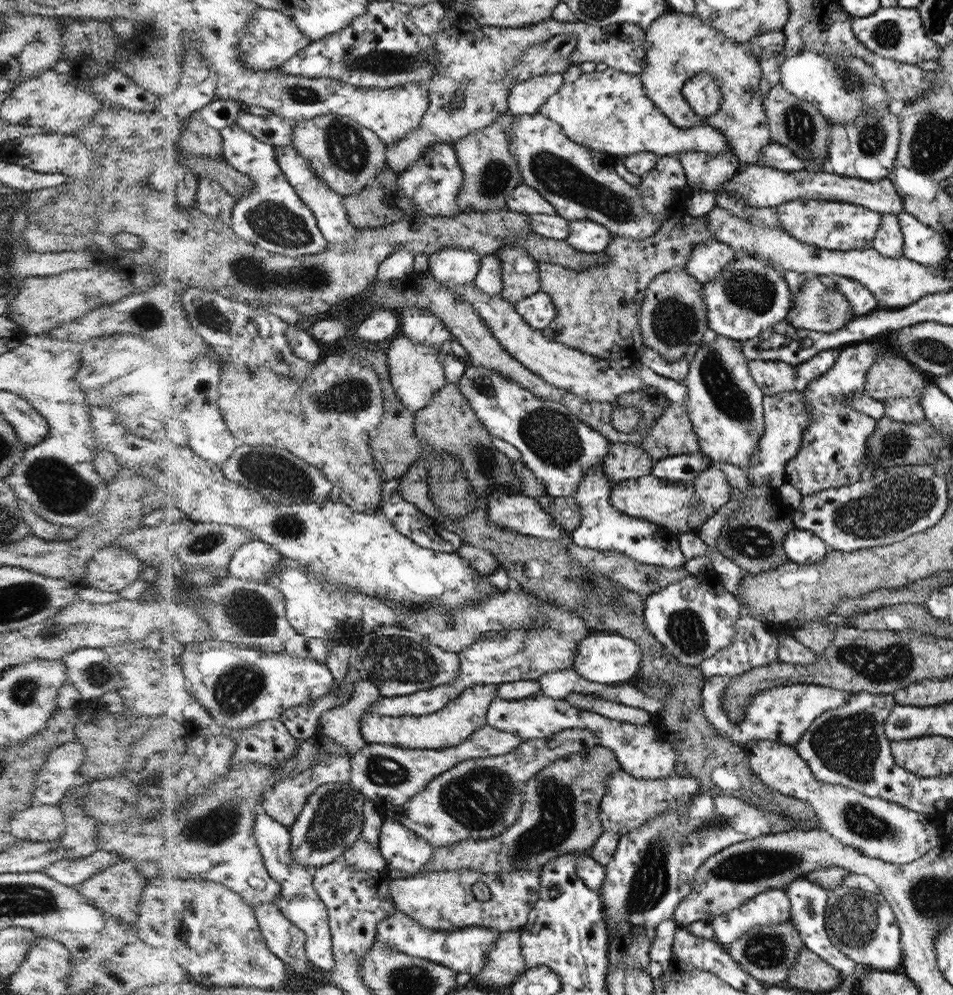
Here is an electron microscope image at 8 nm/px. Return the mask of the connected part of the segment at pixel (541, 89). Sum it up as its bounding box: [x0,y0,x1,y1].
[508,74,563,116]

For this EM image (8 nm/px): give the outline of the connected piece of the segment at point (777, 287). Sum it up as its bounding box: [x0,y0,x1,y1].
[702,254,792,341]

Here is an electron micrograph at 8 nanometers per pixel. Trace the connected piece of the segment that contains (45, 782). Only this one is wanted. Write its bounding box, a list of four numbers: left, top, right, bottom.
[33,740,84,806]

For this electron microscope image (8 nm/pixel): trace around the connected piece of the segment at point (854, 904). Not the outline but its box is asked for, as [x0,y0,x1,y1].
[826,884,903,971]

